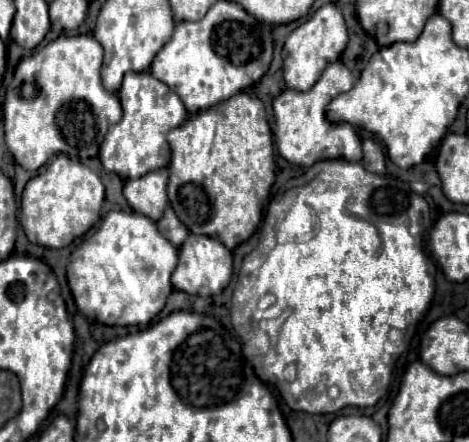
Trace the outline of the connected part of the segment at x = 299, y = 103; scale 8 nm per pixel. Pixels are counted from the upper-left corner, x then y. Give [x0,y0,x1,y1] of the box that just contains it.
[273,61,362,167]

